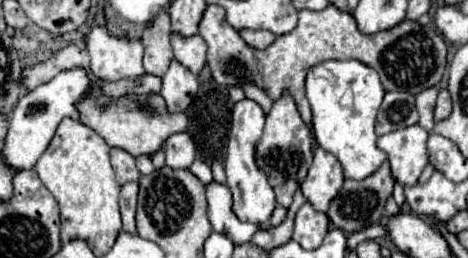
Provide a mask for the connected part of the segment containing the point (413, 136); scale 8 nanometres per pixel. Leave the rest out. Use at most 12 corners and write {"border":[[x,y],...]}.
{"border":[[410,125],[378,137],[392,177],[416,185],[428,163],[428,133]]}

